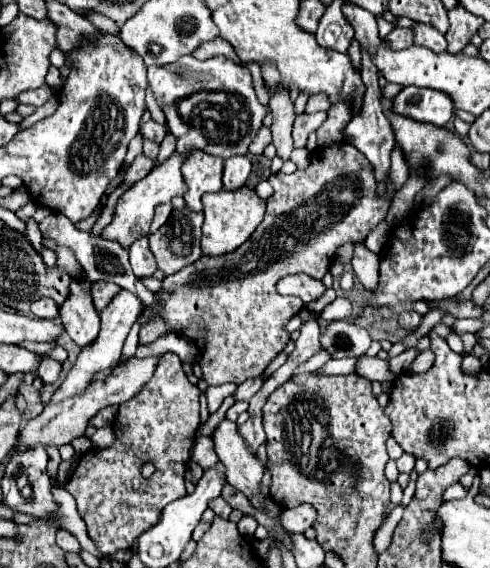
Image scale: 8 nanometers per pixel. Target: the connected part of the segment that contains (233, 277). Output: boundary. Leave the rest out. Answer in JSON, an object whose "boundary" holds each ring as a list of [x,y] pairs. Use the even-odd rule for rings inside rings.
{"boundary":[[[346,142],[316,148],[306,170],[296,170],[290,176],[278,172],[272,174],[268,182],[272,184],[274,194],[266,202],[266,214],[256,232],[238,250],[226,256],[202,256],[198,262],[182,268],[182,272],[166,276],[162,290],[156,294],[158,300],[162,300],[160,316],[172,328],[172,332],[180,332],[184,338],[196,342],[202,354],[204,380],[208,384],[242,384],[248,378],[264,374],[274,356],[280,354],[290,340],[284,330],[286,322],[304,308],[300,298],[280,296],[276,292],[276,280],[296,272],[306,272],[314,278],[324,276],[334,260],[338,246],[348,242],[364,242],[366,234],[386,218],[392,196],[396,192],[392,180],[388,178],[386,194],[378,196],[372,164]]]}

